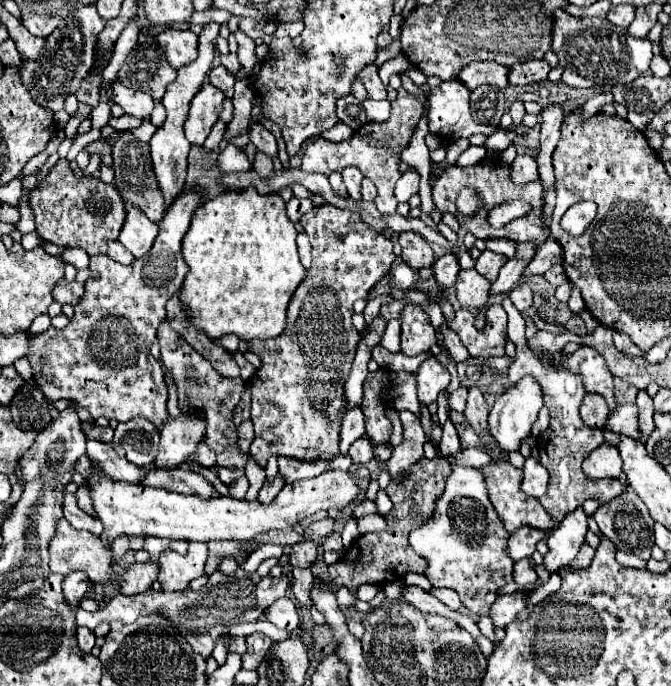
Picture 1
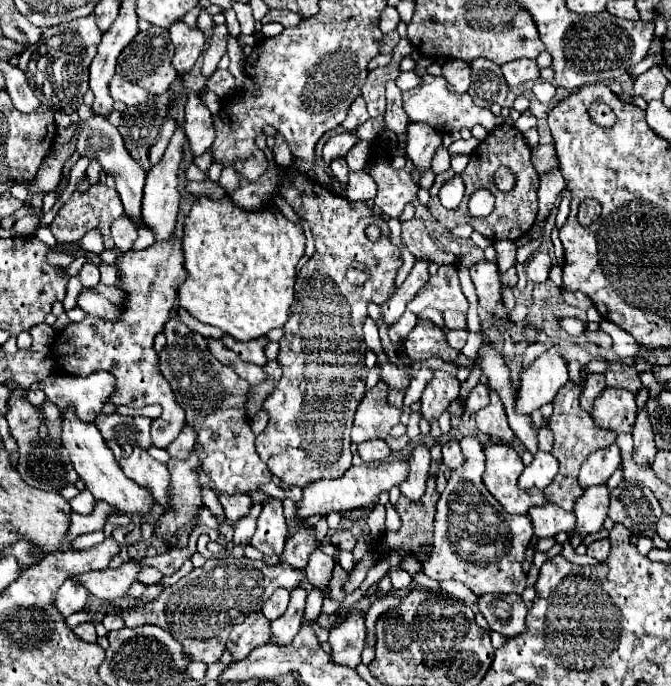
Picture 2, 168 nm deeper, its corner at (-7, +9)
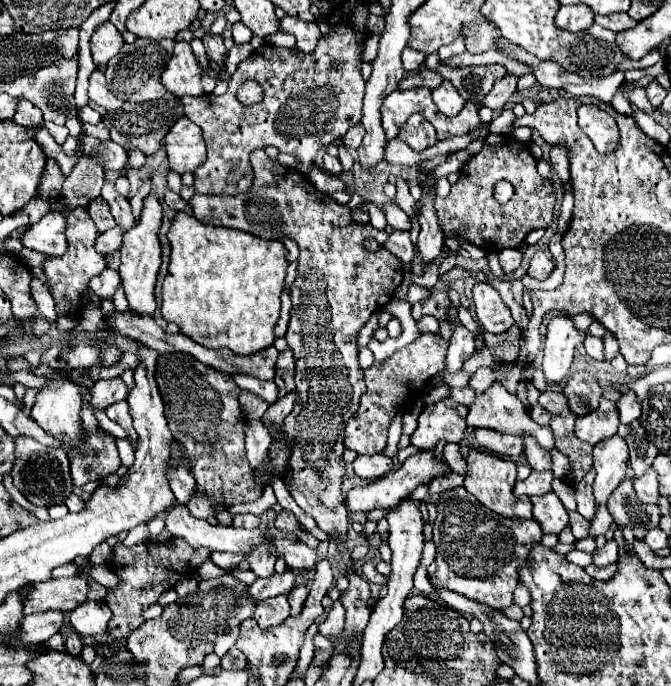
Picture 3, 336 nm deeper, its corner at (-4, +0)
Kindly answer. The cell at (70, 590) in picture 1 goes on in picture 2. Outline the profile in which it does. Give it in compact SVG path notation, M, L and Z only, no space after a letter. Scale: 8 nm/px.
M73 578L65 580L65 584L57 590L55 596L55 606L61 610L63 616L71 616L73 612L79 612L85 606L85 602L87 602L85 586Z

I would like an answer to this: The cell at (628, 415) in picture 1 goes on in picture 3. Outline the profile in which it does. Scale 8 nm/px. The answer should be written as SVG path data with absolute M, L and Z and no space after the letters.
M602 399L598 409L590 411L588 415L576 417L576 427L574 427L574 435L580 441L586 441L590 445L596 445L612 435L618 433L618 411L616 405L608 399Z

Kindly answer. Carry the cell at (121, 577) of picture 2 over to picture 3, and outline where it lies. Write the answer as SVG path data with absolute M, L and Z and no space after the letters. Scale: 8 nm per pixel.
M86 575L34 583L30 587L30 593L26 593L26 609L22 613L30 615L50 609L68 613L86 601L86 593L88 593Z

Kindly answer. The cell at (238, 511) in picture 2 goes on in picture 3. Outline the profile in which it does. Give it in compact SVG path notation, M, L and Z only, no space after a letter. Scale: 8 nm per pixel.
M246 513L246 515L234 515L234 523L232 525L234 527L244 527L244 529L258 529L260 517L250 515L250 513Z

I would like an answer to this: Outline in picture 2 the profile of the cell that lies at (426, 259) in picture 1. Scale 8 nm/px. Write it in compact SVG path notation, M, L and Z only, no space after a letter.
M417 218L407 220L401 224L403 232L403 244L409 248L409 252L417 258L417 260L433 260L437 264L447 264L447 262L455 262L455 256L449 252L445 252L427 232L425 224Z

